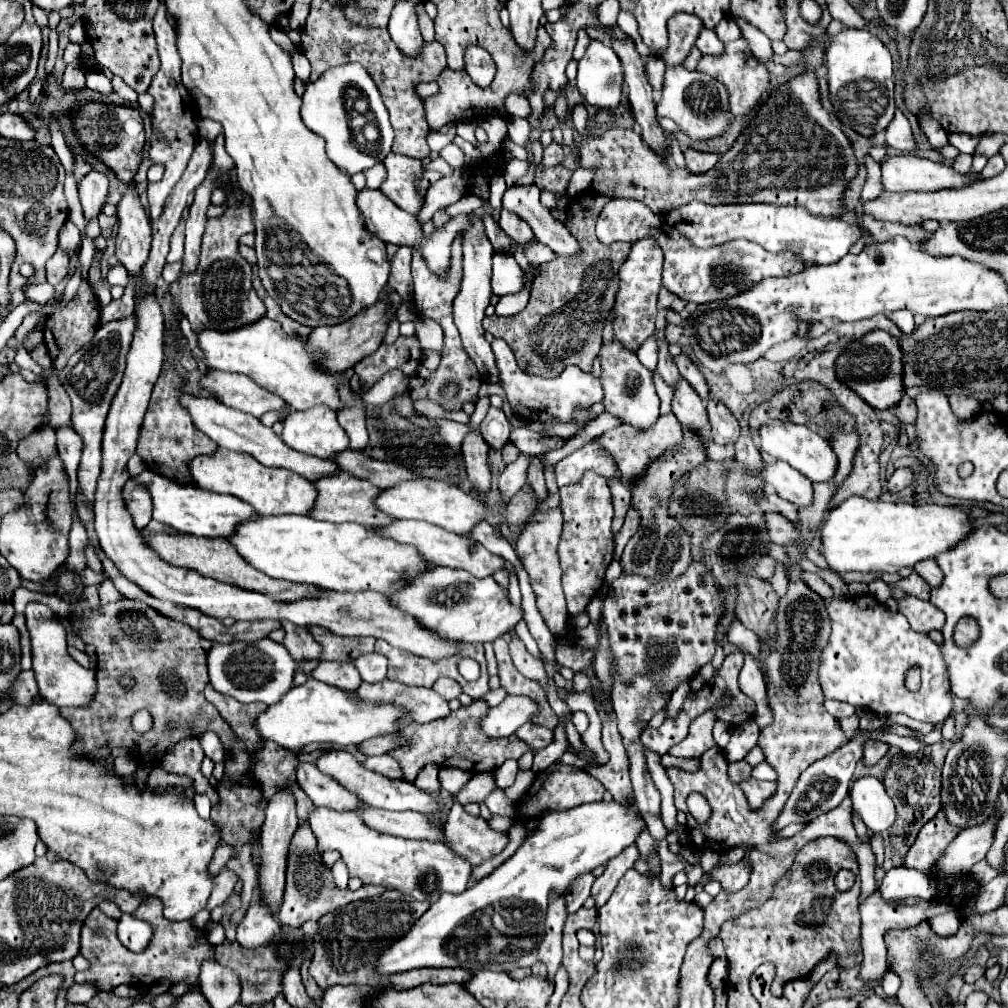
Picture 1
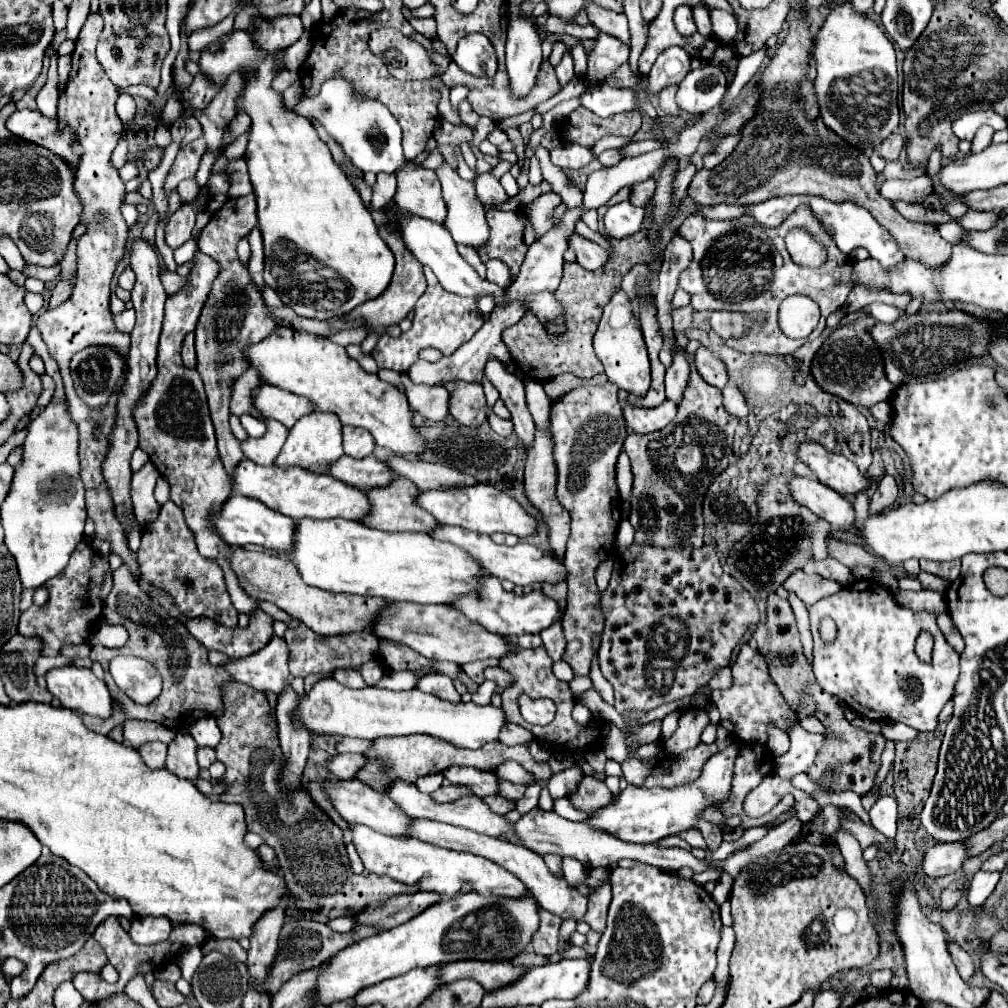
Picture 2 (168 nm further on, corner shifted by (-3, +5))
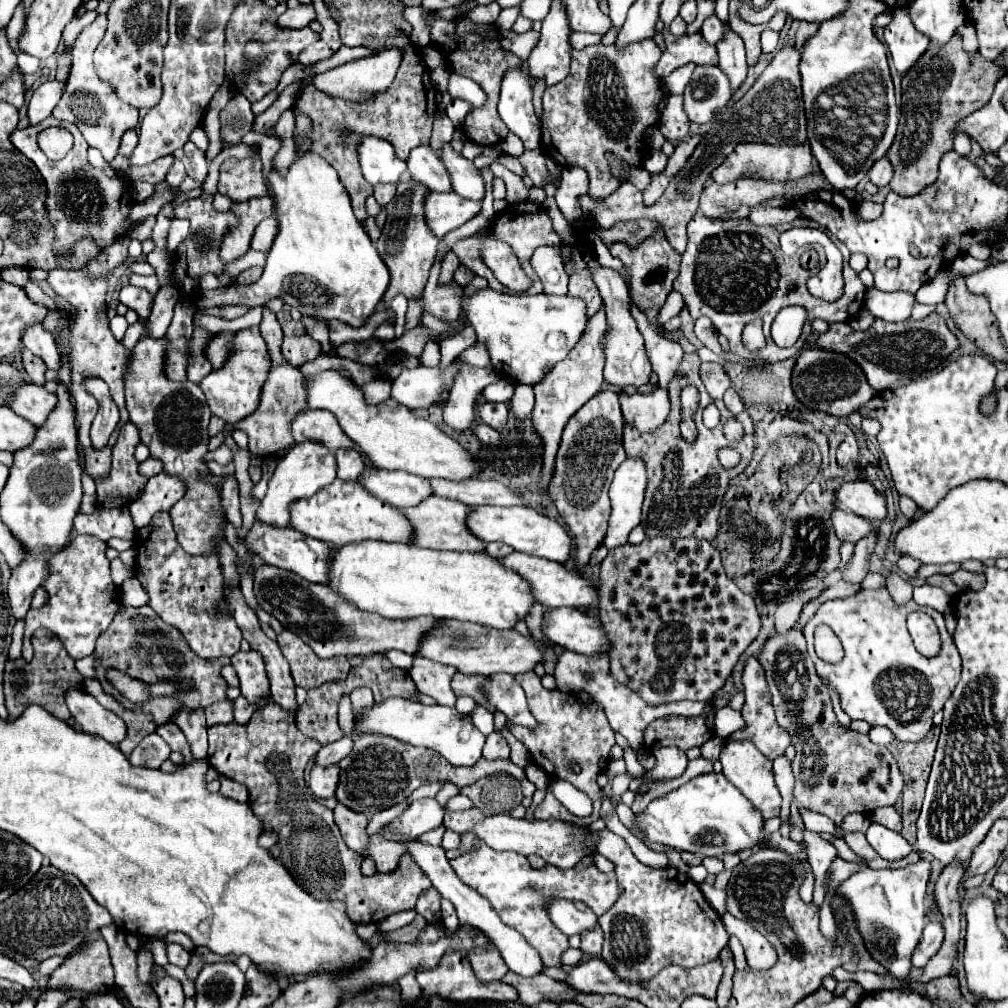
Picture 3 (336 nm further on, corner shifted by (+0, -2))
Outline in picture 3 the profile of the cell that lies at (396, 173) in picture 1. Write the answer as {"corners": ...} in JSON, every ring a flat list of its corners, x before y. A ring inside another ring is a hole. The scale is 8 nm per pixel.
{"corners":[[428,191,424,197,424,217,430,231,442,239,452,229,458,229,468,219,472,219,480,211,480,203,472,203,468,199,460,199,460,195,450,193,434,193]]}

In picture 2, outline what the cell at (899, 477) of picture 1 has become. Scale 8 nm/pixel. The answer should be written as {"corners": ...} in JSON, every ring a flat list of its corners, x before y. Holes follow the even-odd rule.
{"corners":[[885,476,879,484,879,488,875,490,875,494,871,496,871,502,869,502,869,516,875,516,879,512,883,512,885,508,893,506,895,500,897,500,897,482,893,476]]}

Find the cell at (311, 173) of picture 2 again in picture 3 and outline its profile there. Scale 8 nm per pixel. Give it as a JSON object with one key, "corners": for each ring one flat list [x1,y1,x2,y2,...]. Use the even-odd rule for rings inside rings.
{"corners":[[304,151,296,155,294,163,286,173,280,173,276,167,268,171,268,183,274,193,274,217,278,219,278,233,268,251,266,267,262,277,252,285,228,285,214,291,202,291,196,299,198,309,210,309,218,305,266,305,272,299,282,299,288,309,296,309,306,317,322,317,324,321,338,319,352,327,360,327,368,315,374,313,374,307,382,299,390,283,390,273,386,263,380,259,376,247,372,245,366,229,352,213,350,197,344,185,340,183,336,171,320,159,314,151]]}

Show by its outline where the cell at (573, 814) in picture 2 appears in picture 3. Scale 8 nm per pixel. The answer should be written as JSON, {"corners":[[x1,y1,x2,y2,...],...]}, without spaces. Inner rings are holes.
{"corners":[[608,829,594,831,594,837,596,837,598,853,616,865,616,877,618,877,618,887,620,887,616,905,598,919,604,931,604,947,602,947,600,957,612,967,612,971,628,983,642,983,642,981,652,979,656,973,660,973,662,969,670,965,700,967,700,965,714,961,720,949,728,945,728,933,724,929,720,915,704,899,700,887,688,875,680,873,674,867,656,869,656,867,648,867,640,863,630,851,628,843]]}

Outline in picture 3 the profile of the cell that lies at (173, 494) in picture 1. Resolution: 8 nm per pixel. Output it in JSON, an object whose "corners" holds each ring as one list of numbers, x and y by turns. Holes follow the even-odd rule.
{"corners":[[256,519,252,529,244,537,244,545,268,565,276,565,280,569,292,571,312,583,326,583,328,559,332,557,332,547,326,545,324,541,306,537,300,531,290,529,290,527,274,527,274,525,268,525,268,523]]}

